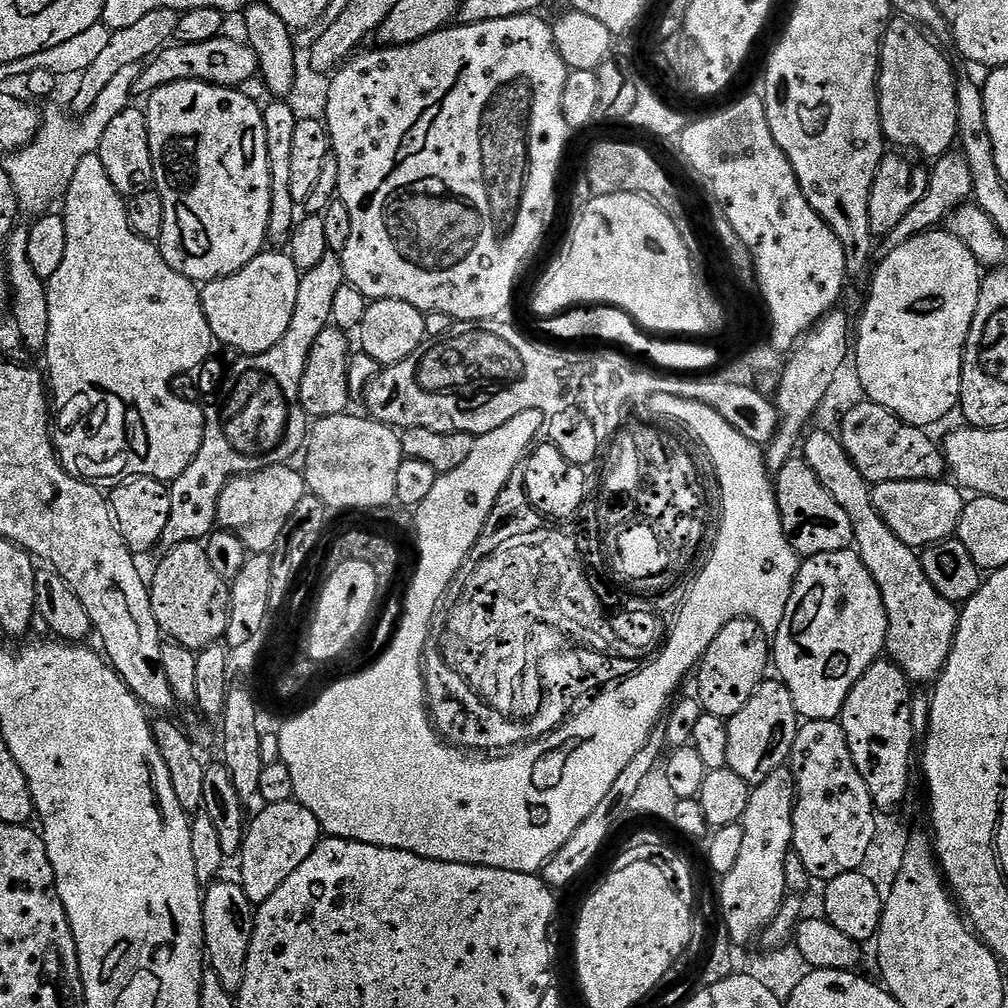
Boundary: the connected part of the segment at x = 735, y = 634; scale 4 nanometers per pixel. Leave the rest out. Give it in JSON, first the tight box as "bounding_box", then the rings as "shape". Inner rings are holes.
{"bounding_box":[694,620,769,718],"shape":[[[731,620],[718,630],[718,638],[710,642],[706,654],[700,659],[694,676],[694,692],[705,712],[727,718],[738,714],[738,710],[750,702],[750,694],[758,690],[769,672],[769,633],[762,631],[752,620]]]}

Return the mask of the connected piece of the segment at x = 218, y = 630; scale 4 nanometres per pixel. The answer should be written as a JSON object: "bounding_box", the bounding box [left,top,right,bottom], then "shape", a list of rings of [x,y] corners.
{"bounding_box":[150,540,229,650],"shape":[[[199,540],[182,542],[178,546],[167,549],[166,555],[168,557],[157,566],[156,573],[150,576],[152,609],[161,633],[169,641],[193,650],[199,650],[223,641],[228,631],[229,581],[220,577],[217,571],[210,566],[205,545]]]}

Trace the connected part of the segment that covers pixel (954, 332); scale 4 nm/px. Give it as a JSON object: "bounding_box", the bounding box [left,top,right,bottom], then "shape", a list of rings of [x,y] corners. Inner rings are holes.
{"bounding_box":[854,230,982,430],"shape":[[[947,230],[923,232],[910,238],[910,242],[902,242],[898,250],[883,258],[871,273],[872,289],[860,316],[860,337],[854,340],[862,389],[871,403],[886,406],[890,414],[910,426],[928,430],[931,424],[955,413],[960,402],[964,347],[974,322],[974,310],[978,310],[982,266],[962,241]]]}

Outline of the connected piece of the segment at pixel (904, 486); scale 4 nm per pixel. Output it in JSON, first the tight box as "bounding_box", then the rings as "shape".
{"bounding_box":[872,480,966,550],"shape":[[[911,480],[910,482],[882,482],[872,488],[872,501],[886,526],[906,546],[917,550],[929,548],[956,536],[966,496],[955,483],[938,480]]]}

